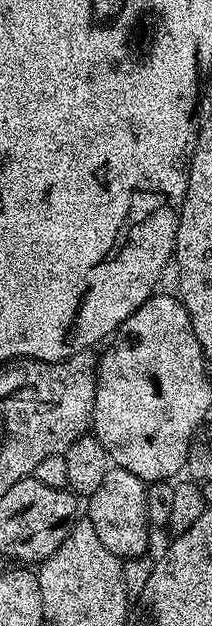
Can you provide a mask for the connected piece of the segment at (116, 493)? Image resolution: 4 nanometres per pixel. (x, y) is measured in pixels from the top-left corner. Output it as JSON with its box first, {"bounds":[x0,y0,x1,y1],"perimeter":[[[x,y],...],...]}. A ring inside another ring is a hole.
{"bounds":[88,467,152,561],"perimeter":[[[114,467],[108,477],[104,477],[100,489],[96,489],[96,493],[88,499],[88,518],[100,536],[100,541],[104,541],[104,549],[123,561],[145,556],[150,547],[152,524],[146,508],[146,491],[147,484],[140,477],[128,473],[122,467]]]}

